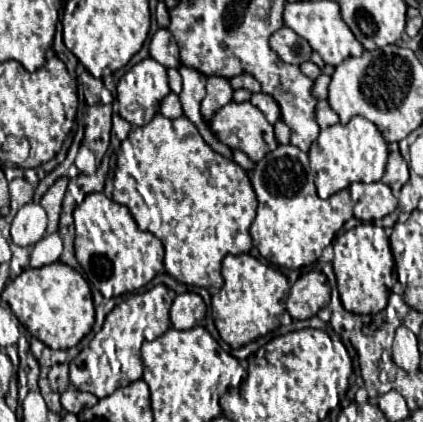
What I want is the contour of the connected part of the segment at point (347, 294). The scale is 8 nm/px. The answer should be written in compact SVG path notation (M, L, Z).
M360 224L333 242L334 259L332 266L338 292L344 308L354 314L378 314L388 304L390 288L397 282L395 263L390 252L389 237L382 226L376 224Z

